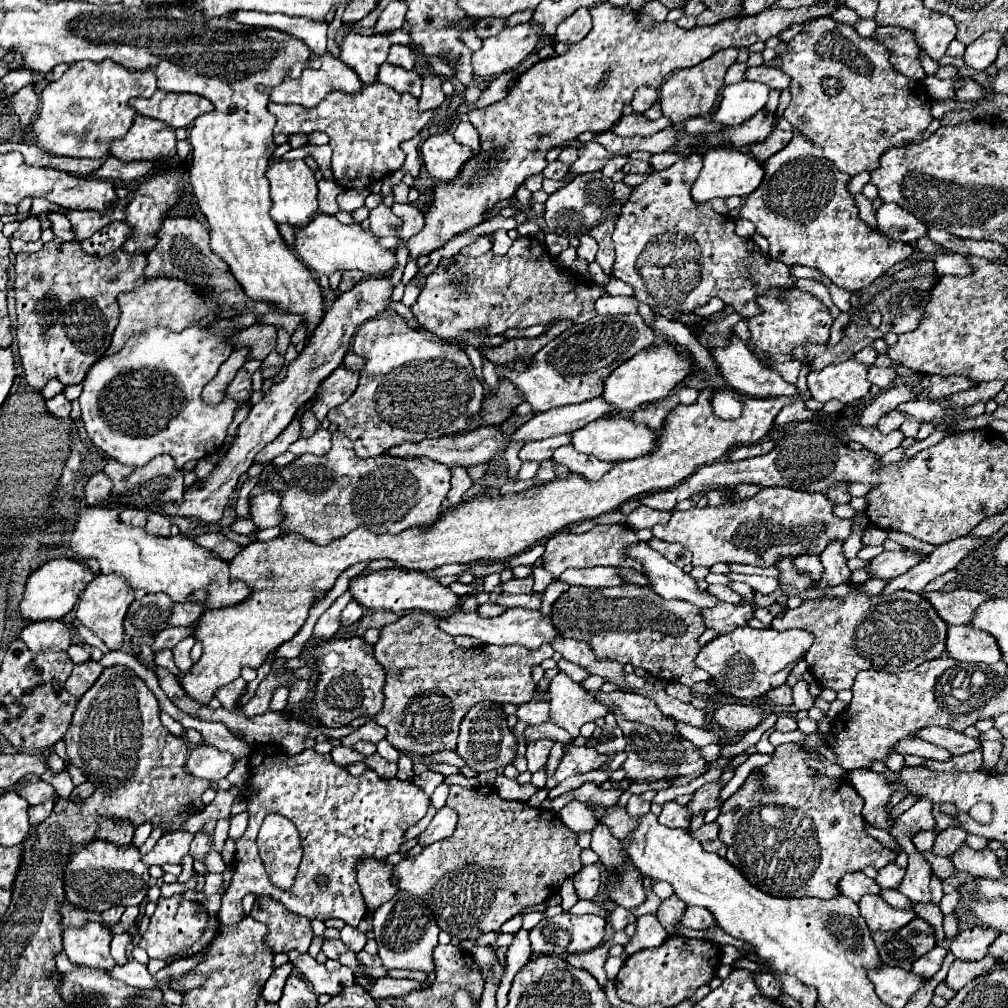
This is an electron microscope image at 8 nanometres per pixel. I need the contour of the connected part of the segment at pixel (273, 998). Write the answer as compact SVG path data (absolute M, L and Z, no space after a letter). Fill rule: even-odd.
M282 964L272 972L272 976L268 978L268 982L264 984L264 990L262 990L262 998L266 1002L278 1002L280 1000L282 988L284 988L290 972L292 972L292 964Z

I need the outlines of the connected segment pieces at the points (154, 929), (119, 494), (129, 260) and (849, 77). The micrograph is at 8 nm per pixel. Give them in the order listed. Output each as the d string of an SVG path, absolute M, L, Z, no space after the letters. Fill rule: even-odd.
M174 894L172 898L160 898L156 912L150 916L150 926L144 932L138 946L144 948L150 958L166 960L168 956L182 952L184 948L190 948L202 936L206 922L208 922L208 912L200 902L190 902L182 894Z
M162 454L162 456L154 458L146 466L126 466L126 464L118 464L118 462L112 460L104 468L104 472L110 476L110 480L114 480L114 488L110 492L110 502L116 508L126 506L126 508L148 510L152 504L158 504L158 502L168 502L168 500L170 502L182 502L182 496L184 496L184 484L182 484L184 470L178 468L168 454Z
M54 238L52 242L44 244L44 248L36 254L24 254L20 252L16 256L16 312L18 312L18 328L16 328L16 340L18 340L18 352L24 368L24 378L28 386L32 386L36 392L40 392L48 380L56 378L62 382L62 386L80 384L90 366L100 360L112 340L112 332L118 324L120 308L116 296L120 292L134 290L138 284L144 282L144 268L148 260L144 252L128 254L124 248L118 248L116 252L96 258L82 250L80 242L62 242L60 238Z
M816 18L806 22L782 52L782 72L790 76L792 100L784 110L784 118L800 132L804 132L814 144L824 148L824 156L830 158L838 170L856 176L860 172L874 172L880 166L880 156L902 142L918 140L930 126L932 100L924 92L920 82L914 82L890 68L890 52L884 44L872 38L860 38L850 24L838 24L832 18Z

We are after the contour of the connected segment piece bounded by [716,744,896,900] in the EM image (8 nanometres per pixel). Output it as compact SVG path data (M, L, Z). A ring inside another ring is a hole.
M782 744L782 746L778 746L776 752L774 752L774 756L772 756L772 762L768 762L768 764L762 766L760 770L752 772L752 774L746 778L744 786L742 786L732 798L728 798L728 800L722 804L722 814L718 816L716 822L720 824L722 840L724 840L726 846L728 846L726 860L728 860L734 868L738 868L738 870L742 872L742 876L748 878L748 882L750 882L752 886L756 886L758 890L762 890L762 892L766 892L766 894L770 894L770 896L778 896L778 898L810 898L810 896L812 896L812 898L830 900L830 898L840 896L840 892L838 892L838 882L840 882L840 878L842 878L844 874L864 870L866 866L874 866L876 870L880 870L880 868L884 868L886 864L894 862L896 856L894 856L892 850L886 850L878 840L874 840L874 838L870 838L870 836L866 834L866 830L864 830L864 818L862 818L862 814L860 814L860 810L862 810L862 800L860 800L858 792L854 792L854 788L850 788L848 780L832 780L832 778L828 778L828 776L816 772L814 768L810 768L810 766L806 764L808 758L824 760L824 756L820 756L820 754L802 752L802 748L798 748L796 744ZM758 774L764 776L764 784L766 784L766 786L774 788L772 792L758 792Z

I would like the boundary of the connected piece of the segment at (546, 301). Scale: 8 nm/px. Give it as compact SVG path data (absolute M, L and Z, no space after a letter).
M522 236L514 240L512 248L506 256L496 256L492 252L486 252L478 258L468 258L462 254L456 254L452 260L442 260L440 266L426 278L426 286L418 296L418 302L412 306L414 316L418 322L430 330L432 334L440 338L454 338L468 330L478 330L486 336L504 334L508 328L528 328L534 324L546 324L550 320L572 320L588 322L594 318L594 302L606 294L600 284L580 282L576 276L560 270L552 258L546 254L546 248L536 238Z

